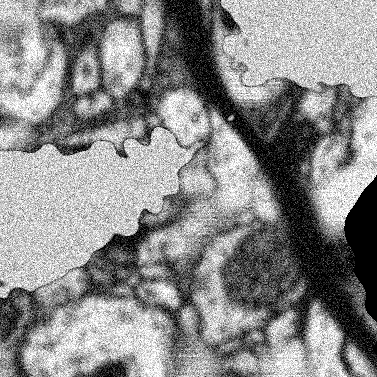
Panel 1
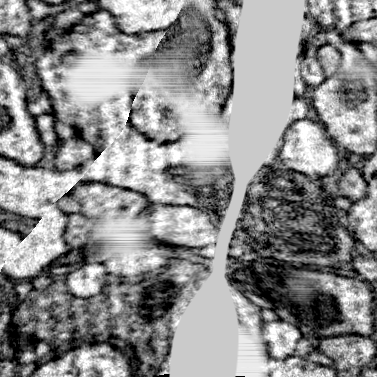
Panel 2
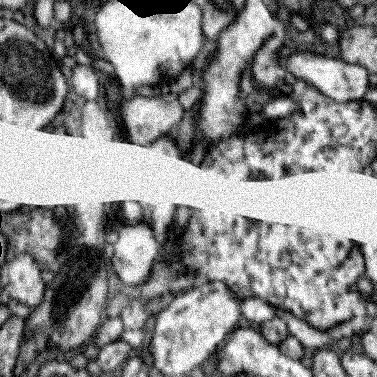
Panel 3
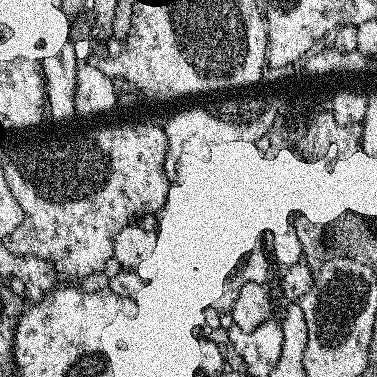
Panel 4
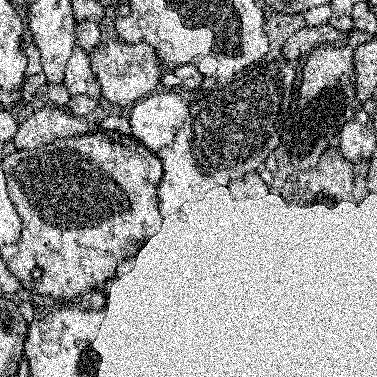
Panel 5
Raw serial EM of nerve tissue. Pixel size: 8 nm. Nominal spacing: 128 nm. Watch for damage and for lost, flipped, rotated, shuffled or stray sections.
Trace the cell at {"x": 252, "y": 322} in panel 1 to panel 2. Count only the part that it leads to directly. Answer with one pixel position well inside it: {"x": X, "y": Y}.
{"x": 113, "y": 210}

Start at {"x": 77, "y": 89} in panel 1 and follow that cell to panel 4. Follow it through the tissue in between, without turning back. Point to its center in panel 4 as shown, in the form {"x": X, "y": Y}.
{"x": 59, "y": 66}

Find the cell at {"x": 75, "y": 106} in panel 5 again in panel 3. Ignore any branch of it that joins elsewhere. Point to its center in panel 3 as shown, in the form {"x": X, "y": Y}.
{"x": 272, "y": 330}

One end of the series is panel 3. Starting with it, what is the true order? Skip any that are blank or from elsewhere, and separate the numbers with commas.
3, 2, 5, 4, 1

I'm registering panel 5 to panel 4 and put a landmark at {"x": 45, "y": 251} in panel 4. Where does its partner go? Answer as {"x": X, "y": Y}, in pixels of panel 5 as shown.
{"x": 49, "y": 271}

